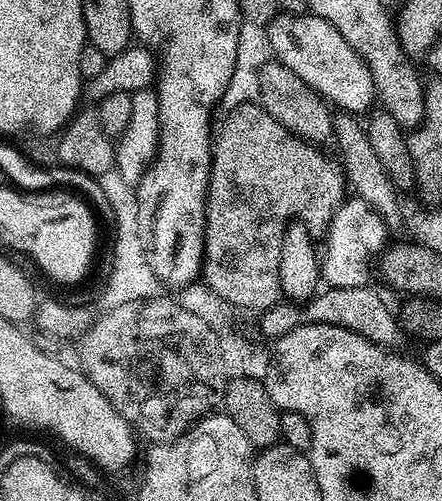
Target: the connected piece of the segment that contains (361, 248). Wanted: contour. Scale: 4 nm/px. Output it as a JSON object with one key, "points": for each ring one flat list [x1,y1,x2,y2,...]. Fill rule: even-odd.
{"points":[[360,197,348,198,333,214,329,230,324,236,323,254,320,256,321,277,329,287,356,287,369,271,369,262,374,262,387,246,387,224,381,214,370,208]]}

